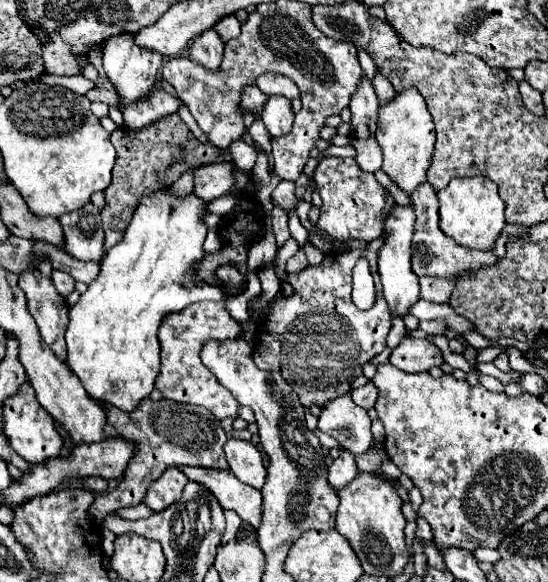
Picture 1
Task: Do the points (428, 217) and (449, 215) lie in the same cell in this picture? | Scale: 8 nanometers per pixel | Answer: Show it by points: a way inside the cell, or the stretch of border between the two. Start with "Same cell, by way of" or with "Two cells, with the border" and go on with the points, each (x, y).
Two cells, with the border (437, 190), (440, 229), (458, 245), (468, 247), (468, 249), (491, 252)

